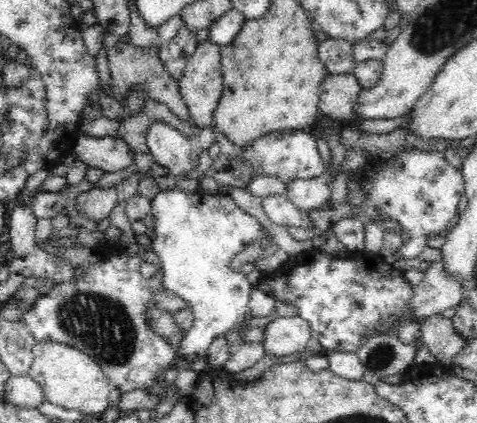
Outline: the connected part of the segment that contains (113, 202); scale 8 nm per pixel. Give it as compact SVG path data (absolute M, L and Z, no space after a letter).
M92 186L76 199L75 212L80 212L84 217L99 222L100 219L108 220L108 215L117 205L117 186L100 188Z

